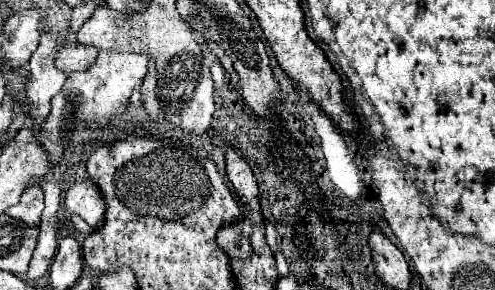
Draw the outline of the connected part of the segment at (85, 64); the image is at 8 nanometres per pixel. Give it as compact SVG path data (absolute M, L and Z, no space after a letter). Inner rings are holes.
M84 45L66 47L56 55L56 67L64 71L84 71L96 61L96 55L98 49L94 47L84 47Z

